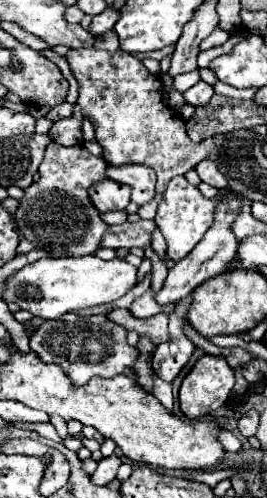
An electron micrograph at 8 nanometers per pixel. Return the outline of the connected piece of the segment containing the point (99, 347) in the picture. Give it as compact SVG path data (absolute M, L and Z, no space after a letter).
M65 313L55 321L45 321L39 325L39 331L31 337L31 351L43 359L43 363L55 363L67 371L73 387L87 383L93 377L115 377L127 375L135 381L135 359L139 353L127 343L127 331L111 321L105 315L75 315Z

